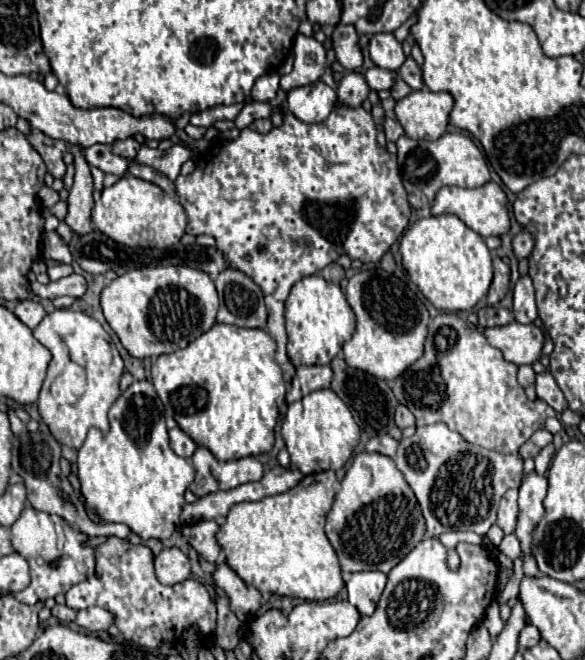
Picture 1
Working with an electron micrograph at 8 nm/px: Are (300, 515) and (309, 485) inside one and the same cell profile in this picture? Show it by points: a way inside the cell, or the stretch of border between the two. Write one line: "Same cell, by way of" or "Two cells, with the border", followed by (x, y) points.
Same cell, by way of (308, 501)

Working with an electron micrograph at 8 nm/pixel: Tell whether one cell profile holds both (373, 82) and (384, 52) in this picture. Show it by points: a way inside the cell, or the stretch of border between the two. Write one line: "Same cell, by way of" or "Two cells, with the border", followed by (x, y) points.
Two cells, with the border (375, 65), (379, 66), (380, 68), (385, 68), (386, 70), (393, 70), (397, 73)

